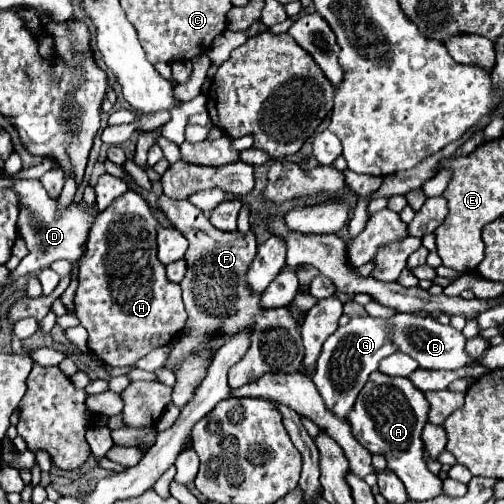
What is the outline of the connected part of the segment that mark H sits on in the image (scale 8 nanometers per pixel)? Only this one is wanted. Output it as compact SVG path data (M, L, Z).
M127 190L127 194L121 194L119 198L115 198L95 220L95 226L91 228L89 240L87 240L87 252L83 254L81 262L79 262L79 286L77 286L77 318L79 322L87 328L89 332L89 348L107 364L111 366L133 366L137 360L141 360L143 356L147 356L151 350L155 350L157 346L165 344L177 330L181 330L187 322L187 312L181 300L181 286L175 282L169 282L167 274L165 274L165 266L159 262L157 258L157 244L155 244L155 234L157 234L157 220L151 216L147 202L135 192L135 190Z

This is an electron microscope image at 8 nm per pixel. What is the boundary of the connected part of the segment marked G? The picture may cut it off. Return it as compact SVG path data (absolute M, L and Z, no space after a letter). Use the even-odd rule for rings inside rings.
M361 316L351 318L347 326L337 328L323 344L323 350L317 358L317 368L313 374L313 382L325 400L325 406L331 414L335 414L339 420L347 422L347 414L353 410L353 404L367 382L369 374L377 370L379 362L395 352L395 346L389 338L387 320L373 318L373 316Z

